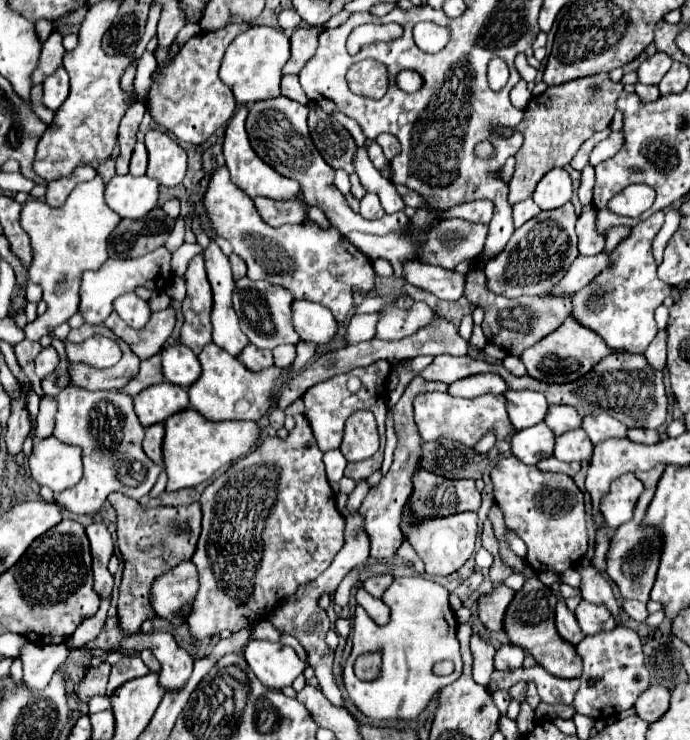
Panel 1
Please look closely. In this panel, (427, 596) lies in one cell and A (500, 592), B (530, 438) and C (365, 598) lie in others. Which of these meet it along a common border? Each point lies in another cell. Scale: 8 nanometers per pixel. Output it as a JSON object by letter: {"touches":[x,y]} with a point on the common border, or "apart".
{"A":"apart","B":"apart","C":{"touches":[372,618]}}

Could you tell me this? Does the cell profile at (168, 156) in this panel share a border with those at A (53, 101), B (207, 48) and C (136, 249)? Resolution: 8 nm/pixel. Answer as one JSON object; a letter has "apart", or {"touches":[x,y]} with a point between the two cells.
{"A":"apart","B":{"touches":[168,132]},"C":"apart"}

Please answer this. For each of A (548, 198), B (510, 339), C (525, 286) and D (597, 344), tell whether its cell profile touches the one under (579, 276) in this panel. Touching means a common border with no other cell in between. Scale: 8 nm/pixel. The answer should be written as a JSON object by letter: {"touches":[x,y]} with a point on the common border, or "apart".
{"A":"apart","B":{"touches":[558,296]},"C":{"touches":[561,275]},"D":"apart"}

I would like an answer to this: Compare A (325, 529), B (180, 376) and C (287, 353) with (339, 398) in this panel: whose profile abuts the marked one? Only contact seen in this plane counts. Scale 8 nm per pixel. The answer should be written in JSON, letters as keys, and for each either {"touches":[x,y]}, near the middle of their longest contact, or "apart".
{"A":{"touches":[312,434]},"B":"apart","C":"apart"}

